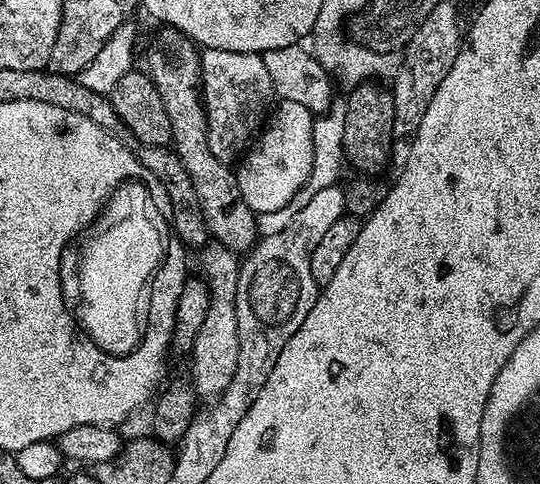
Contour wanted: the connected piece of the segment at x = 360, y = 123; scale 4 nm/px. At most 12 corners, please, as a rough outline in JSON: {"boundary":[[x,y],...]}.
{"boundary":[[360,83],[344,100],[345,162],[374,177],[394,147],[394,96]]}

